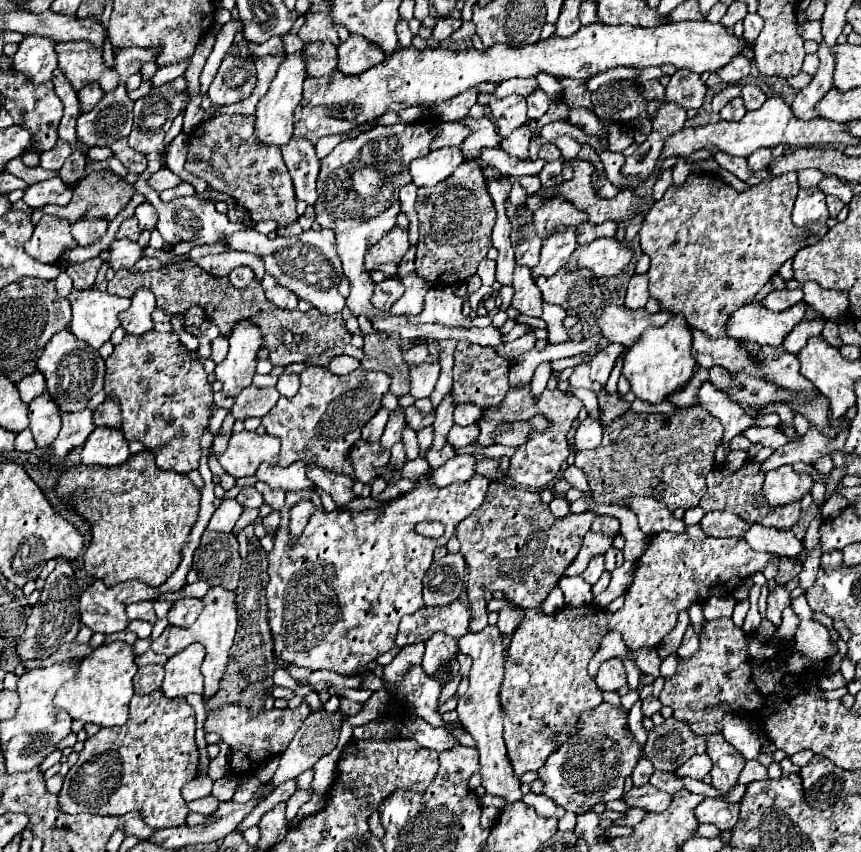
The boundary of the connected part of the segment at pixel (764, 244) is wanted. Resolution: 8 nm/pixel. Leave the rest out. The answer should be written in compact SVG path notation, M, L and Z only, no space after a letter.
M699 172L699 174L691 174L683 184L679 186L669 186L665 196L655 202L651 206L651 210L647 212L645 216L645 222L639 230L639 240L641 240L641 250L651 258L651 268L649 268L649 294L651 298L657 298L661 302L661 308L667 310L667 312L681 312L685 314L687 318L687 324L701 330L703 334L707 334L709 338L725 338L727 336L727 322L729 322L729 316L745 306L745 304L751 304L753 298L757 296L757 292L779 272L779 268L791 260L797 250L805 248L807 246L807 238L809 236L815 236L815 238L823 238L827 234L827 226L825 224L809 224L809 228L797 228L791 220L791 210L793 210L793 204L795 204L795 198L797 198L797 192L799 192L799 186L797 186L797 174L795 172L789 172L789 174L783 174L779 178L771 178L771 180L763 180L761 184L757 186L751 186L749 190L745 192L737 192L735 188L731 188L727 182L721 180L719 174L715 172Z

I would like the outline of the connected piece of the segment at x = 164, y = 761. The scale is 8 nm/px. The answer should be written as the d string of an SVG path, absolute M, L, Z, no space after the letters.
M161 690L145 696L135 694L131 698L129 720L121 728L101 728L95 736L87 738L85 748L79 754L75 766L65 776L59 792L59 808L65 814L99 814L99 816L121 816L131 810L141 810L145 822L151 828L173 828L183 826L187 816L187 802L181 796L183 784L197 776L197 746L195 746L195 710L185 698L167 698Z

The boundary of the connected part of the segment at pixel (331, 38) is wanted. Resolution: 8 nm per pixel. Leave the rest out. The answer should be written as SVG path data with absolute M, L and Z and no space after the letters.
M309 12L309 14L305 14L305 22L299 28L297 36L307 44L317 42L317 40L327 40L327 42L339 46L341 42L345 42L349 38L349 30L343 28L341 24L335 24L333 20L329 20L327 14Z

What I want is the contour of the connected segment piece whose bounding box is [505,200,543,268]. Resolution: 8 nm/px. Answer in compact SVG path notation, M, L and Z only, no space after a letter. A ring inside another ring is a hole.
M509 200L505 206L509 212L509 220L513 220L513 250L517 264L533 268L539 262L539 250L543 242L541 236L533 232L533 212L529 212L525 204L513 206ZM521 212L529 212L529 220L525 220L525 224L521 224Z

